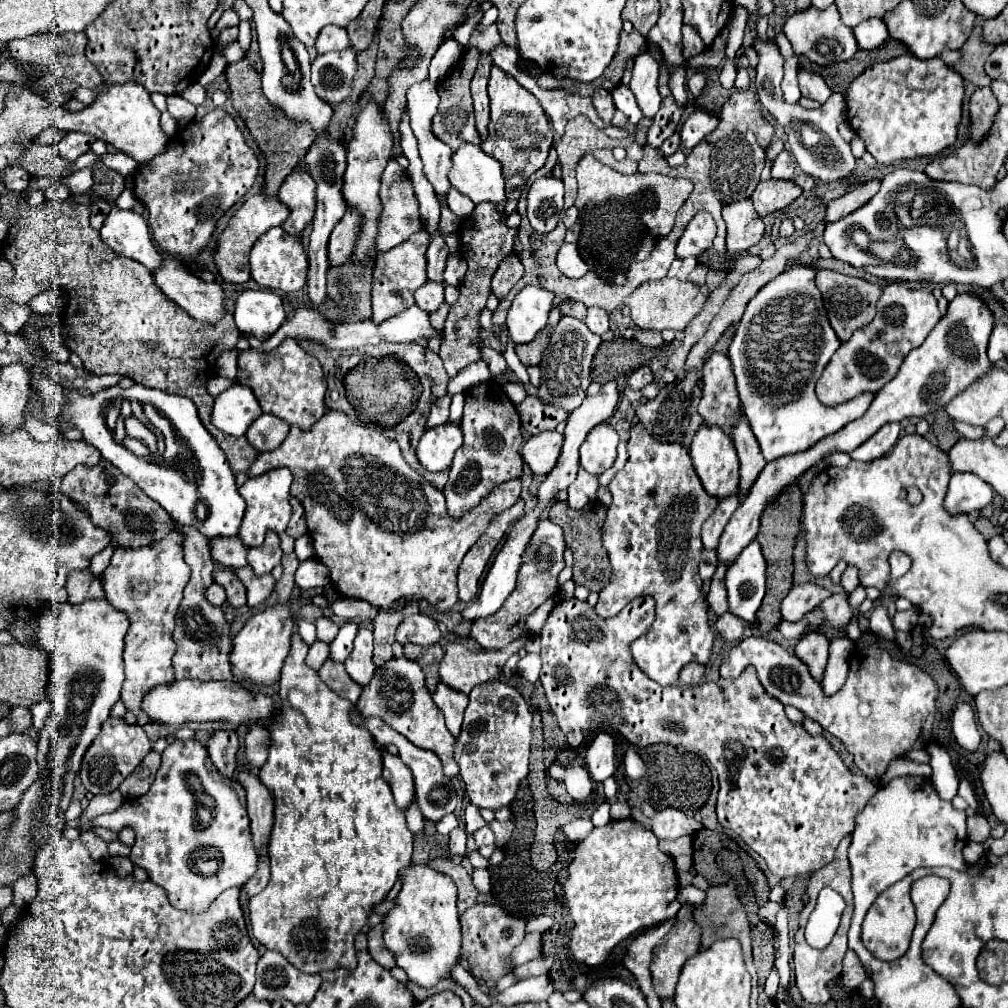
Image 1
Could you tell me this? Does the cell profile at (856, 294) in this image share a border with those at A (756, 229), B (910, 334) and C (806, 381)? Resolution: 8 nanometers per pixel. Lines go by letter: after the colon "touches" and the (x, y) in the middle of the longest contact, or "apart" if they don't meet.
A: apart
B: touches (868, 322)
C: touches (825, 308)

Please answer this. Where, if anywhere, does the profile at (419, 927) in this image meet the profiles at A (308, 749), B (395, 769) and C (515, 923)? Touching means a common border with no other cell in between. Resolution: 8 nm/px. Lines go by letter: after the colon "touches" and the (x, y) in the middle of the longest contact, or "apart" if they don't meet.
A: touches (403, 869)
B: apart
C: touches (461, 937)

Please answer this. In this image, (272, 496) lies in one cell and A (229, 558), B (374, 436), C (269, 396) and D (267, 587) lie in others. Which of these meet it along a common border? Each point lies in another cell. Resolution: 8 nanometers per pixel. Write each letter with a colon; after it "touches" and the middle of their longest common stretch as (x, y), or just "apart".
A: touches (242, 542)
B: touches (278, 468)
C: apart
D: apart

